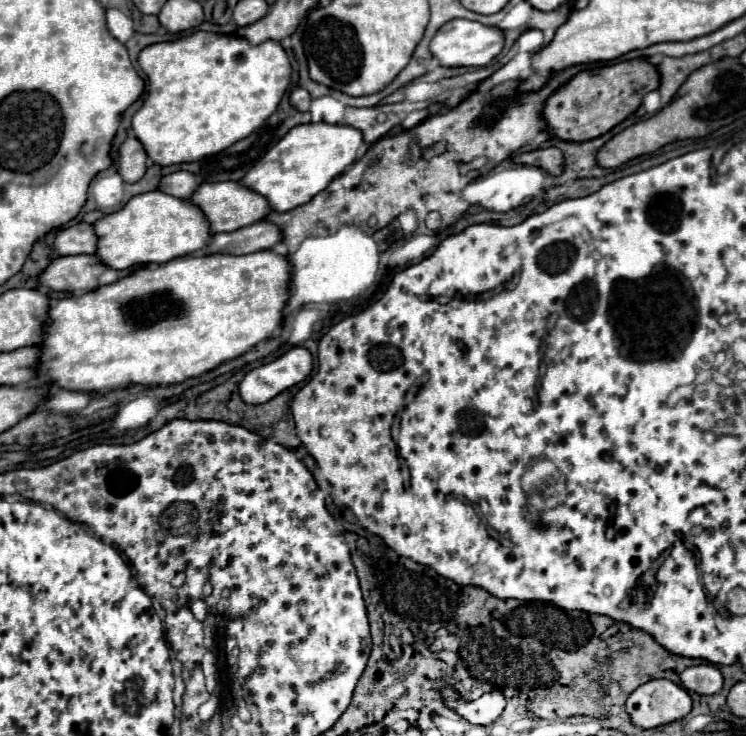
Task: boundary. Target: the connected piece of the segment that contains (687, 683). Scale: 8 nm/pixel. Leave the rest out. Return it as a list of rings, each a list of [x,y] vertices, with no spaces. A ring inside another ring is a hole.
[[[700,664],[700,666],[690,666],[680,674],[680,682],[688,692],[696,694],[716,694],[722,690],[722,674],[716,666],[710,664]]]

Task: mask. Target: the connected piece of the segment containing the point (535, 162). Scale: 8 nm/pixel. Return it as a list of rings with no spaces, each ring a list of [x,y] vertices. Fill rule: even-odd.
[[[542,148],[534,152],[526,152],[514,158],[514,164],[526,164],[526,166],[538,166],[544,168],[548,174],[560,174],[562,172],[562,152],[558,148]]]

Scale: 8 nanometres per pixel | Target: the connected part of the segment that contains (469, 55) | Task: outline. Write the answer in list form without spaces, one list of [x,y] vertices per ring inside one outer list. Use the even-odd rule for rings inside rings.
[[[470,20],[446,22],[430,42],[430,50],[440,66],[486,66],[504,48],[504,30]]]

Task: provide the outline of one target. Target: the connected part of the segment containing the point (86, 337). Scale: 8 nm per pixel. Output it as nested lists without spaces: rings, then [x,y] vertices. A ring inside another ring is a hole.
[[[258,250],[252,254],[244,256],[232,256],[232,254],[204,254],[204,256],[184,256],[184,258],[174,258],[166,264],[160,266],[144,266],[128,274],[126,278],[118,280],[116,284],[110,286],[100,286],[98,290],[86,292],[82,296],[72,296],[72,298],[62,298],[56,300],[50,306],[50,318],[52,324],[46,328],[46,340],[40,344],[42,346],[42,374],[40,376],[50,376],[52,384],[64,390],[80,390],[80,392],[110,392],[118,388],[126,388],[130,384],[144,384],[144,386],[158,386],[158,384],[172,384],[172,382],[184,382],[186,378],[200,376],[216,366],[220,366],[226,360],[238,358],[246,354],[250,348],[254,348],[262,340],[270,340],[274,332],[282,326],[284,322],[284,308],[290,302],[290,274],[292,274],[292,264],[288,256],[276,254],[272,250]]]

